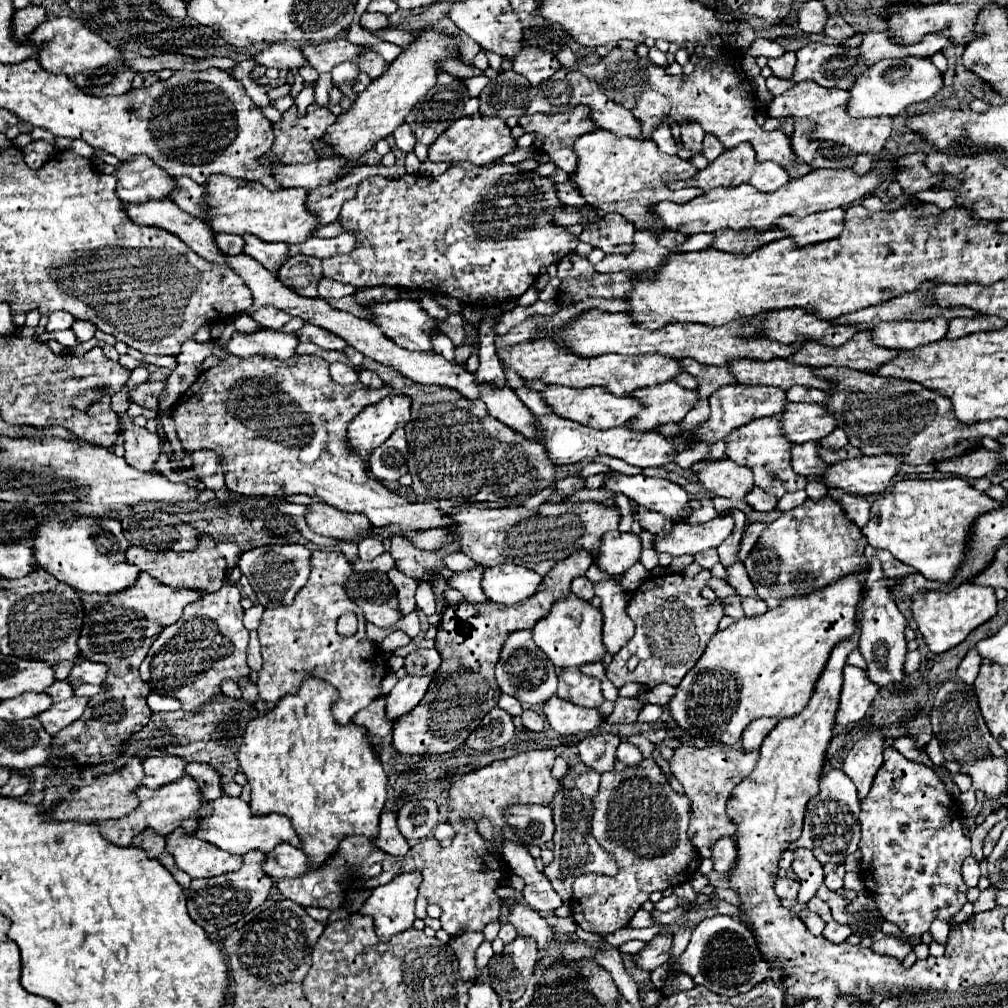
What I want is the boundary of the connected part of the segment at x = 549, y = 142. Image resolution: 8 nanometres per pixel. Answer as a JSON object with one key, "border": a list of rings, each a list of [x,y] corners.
{"border":[[[578,106],[578,108],[570,110],[570,112],[552,114],[552,116],[544,116],[544,114],[522,116],[522,118],[518,120],[518,126],[522,126],[524,132],[534,132],[536,136],[534,136],[534,144],[532,144],[532,146],[534,146],[538,152],[548,154],[550,160],[552,160],[558,168],[566,170],[568,174],[572,174],[572,172],[576,170],[576,154],[572,152],[572,144],[576,142],[576,138],[580,138],[582,134],[588,134],[588,132],[592,132],[592,130],[596,128],[594,122],[590,120],[588,108],[582,108],[582,106]]]}

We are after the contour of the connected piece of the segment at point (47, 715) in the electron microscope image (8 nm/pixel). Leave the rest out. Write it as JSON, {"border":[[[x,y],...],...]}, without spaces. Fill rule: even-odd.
{"border":[[[72,696],[68,700],[52,704],[52,708],[48,708],[48,712],[42,712],[42,716],[36,716],[36,718],[44,724],[44,730],[54,736],[60,730],[64,730],[68,724],[78,720],[82,716],[82,710],[86,708],[86,704],[88,704],[88,698]]]}

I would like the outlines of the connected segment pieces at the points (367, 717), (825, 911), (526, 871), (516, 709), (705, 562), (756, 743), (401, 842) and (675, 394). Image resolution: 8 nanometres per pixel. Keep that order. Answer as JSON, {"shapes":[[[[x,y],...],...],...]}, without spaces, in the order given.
{"shapes":[[[[380,696],[376,698],[368,708],[362,708],[354,718],[352,722],[356,726],[362,726],[366,728],[368,736],[386,736],[388,732],[392,732],[392,722],[386,718],[386,712],[384,712],[384,704],[386,700]]],[[[814,896],[808,904],[806,904],[812,912],[816,912],[824,922],[830,922],[832,920],[832,914],[830,914],[830,908],[828,908],[828,904],[824,902],[824,900],[820,900],[818,896]]],[[[504,840],[500,844],[500,854],[508,862],[508,866],[512,868],[514,874],[520,874],[520,876],[544,876],[544,874],[540,874],[536,870],[534,858],[528,854],[528,850],[522,844]]],[[[502,694],[502,696],[500,696],[498,708],[506,710],[510,716],[520,716],[520,714],[522,714],[522,706],[520,706],[520,702],[518,702],[516,698],[508,698],[506,694]]],[[[708,550],[708,552],[698,552],[696,554],[696,564],[700,564],[706,570],[710,570],[716,562],[718,562],[718,552],[716,550]]],[[[760,718],[754,720],[742,734],[742,746],[744,750],[758,750],[762,740],[768,736],[768,732],[778,724],[778,718]]],[[[386,810],[382,812],[380,816],[380,836],[374,840],[374,844],[384,850],[386,854],[392,854],[392,856],[404,856],[410,846],[408,842],[400,836],[398,828],[396,828],[396,814]]],[[[672,380],[658,386],[638,388],[628,396],[636,396],[640,404],[644,404],[644,412],[640,412],[640,416],[628,424],[628,428],[634,432],[650,432],[666,422],[678,424],[698,400],[696,390],[686,390]]]]}

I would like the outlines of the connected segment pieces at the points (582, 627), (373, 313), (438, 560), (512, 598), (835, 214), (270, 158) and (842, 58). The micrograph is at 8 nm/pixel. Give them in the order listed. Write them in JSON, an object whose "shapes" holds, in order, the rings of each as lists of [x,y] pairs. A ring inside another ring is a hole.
{"shapes":[[[[578,596],[556,600],[548,616],[538,620],[532,632],[538,648],[556,664],[556,668],[580,668],[590,662],[600,662],[606,654],[606,648],[602,644],[602,612]]],[[[398,298],[390,302],[374,302],[366,308],[370,312],[370,320],[400,348],[420,352],[432,350],[430,336],[438,330],[434,326],[434,318],[428,316],[416,300]]],[[[400,536],[392,538],[390,544],[390,554],[396,562],[396,568],[400,568],[400,572],[404,572],[414,580],[422,580],[424,574],[430,570],[444,568],[442,560],[452,552],[458,552],[456,544],[448,544],[448,548],[442,548],[438,552],[426,552],[426,550],[412,548],[412,544]]],[[[500,564],[484,570],[482,590],[490,602],[518,604],[530,598],[540,586],[542,576],[518,564]]],[[[844,208],[816,212],[806,218],[784,216],[784,218],[778,218],[778,222],[772,228],[782,228],[784,232],[788,232],[788,238],[792,238],[798,248],[808,246],[808,244],[826,242],[842,232]]],[[[296,104],[290,106],[286,112],[282,112],[282,120],[272,124],[276,140],[274,140],[272,152],[268,152],[268,156],[264,156],[264,160],[260,160],[260,164],[272,164],[272,162],[278,162],[278,164],[306,164],[316,160],[318,154],[316,154],[312,142],[320,140],[324,136],[326,128],[334,122],[336,122],[336,116],[324,106],[310,104],[304,114],[298,114]]],[[[810,42],[796,52],[798,62],[792,82],[812,80],[824,88],[850,90],[852,80],[868,66],[860,60],[858,48],[828,46],[822,42]]]]}

